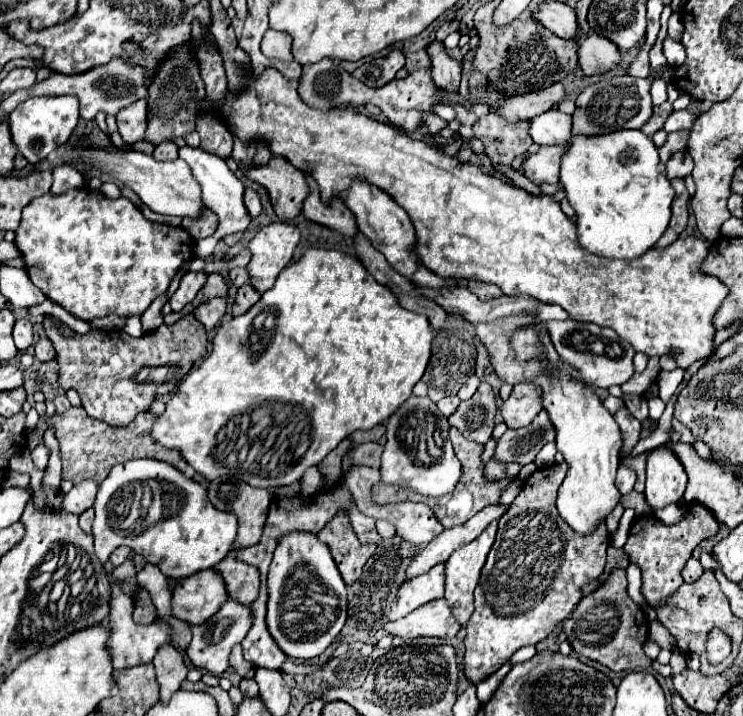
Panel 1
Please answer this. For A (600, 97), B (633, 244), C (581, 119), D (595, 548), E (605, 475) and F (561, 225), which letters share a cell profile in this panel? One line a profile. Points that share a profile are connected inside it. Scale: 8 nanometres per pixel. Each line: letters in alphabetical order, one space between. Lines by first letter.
A C
B
D
E
F

